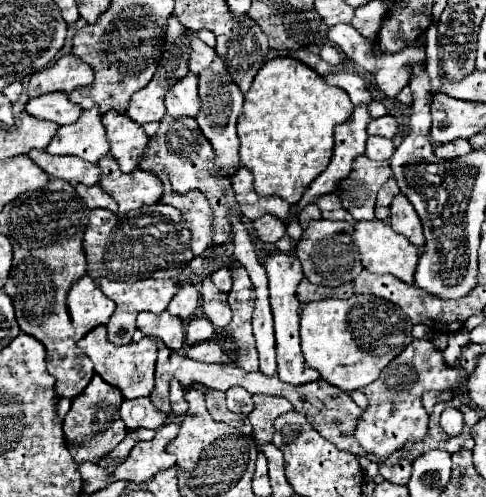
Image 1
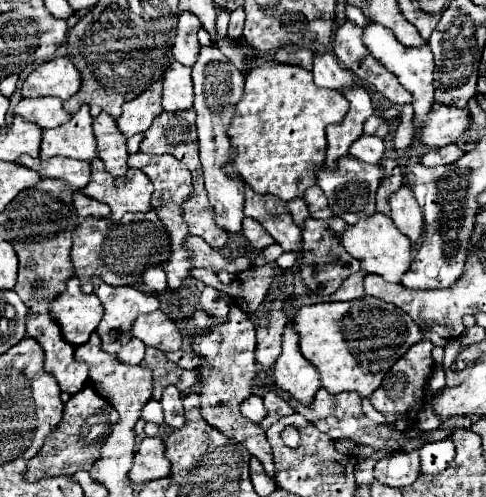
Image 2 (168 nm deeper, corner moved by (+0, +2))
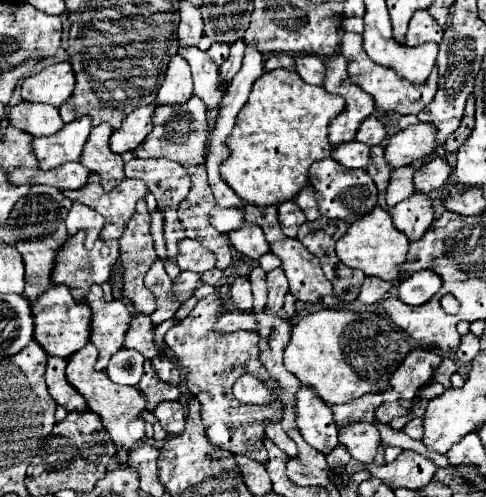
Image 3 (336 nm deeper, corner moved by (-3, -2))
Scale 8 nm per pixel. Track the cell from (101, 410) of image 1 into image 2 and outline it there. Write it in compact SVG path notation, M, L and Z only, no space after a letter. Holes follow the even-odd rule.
M90 384L82 388L78 394L74 394L64 408L64 418L48 438L46 444L40 448L40 452L30 460L26 478L38 480L42 476L60 476L60 474L76 474L78 470L90 470L94 466L98 452L102 450L106 438L110 436L110 430L118 422L118 412L110 402L106 402Z

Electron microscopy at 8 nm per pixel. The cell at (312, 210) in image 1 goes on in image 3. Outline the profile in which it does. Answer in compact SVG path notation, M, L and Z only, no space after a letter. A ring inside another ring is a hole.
M283 202L277 206L277 214L279 214L279 224L283 234L295 238L299 226L305 222L305 214L301 214L299 206L295 202Z

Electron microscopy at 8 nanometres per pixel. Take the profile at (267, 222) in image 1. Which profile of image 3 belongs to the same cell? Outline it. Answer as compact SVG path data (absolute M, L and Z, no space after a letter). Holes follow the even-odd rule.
M243 222L237 230L229 232L229 242L231 246L245 254L247 258L251 260L259 260L263 254L269 252L269 244L265 242L265 236L263 236L263 230L257 226L257 224L247 224Z

